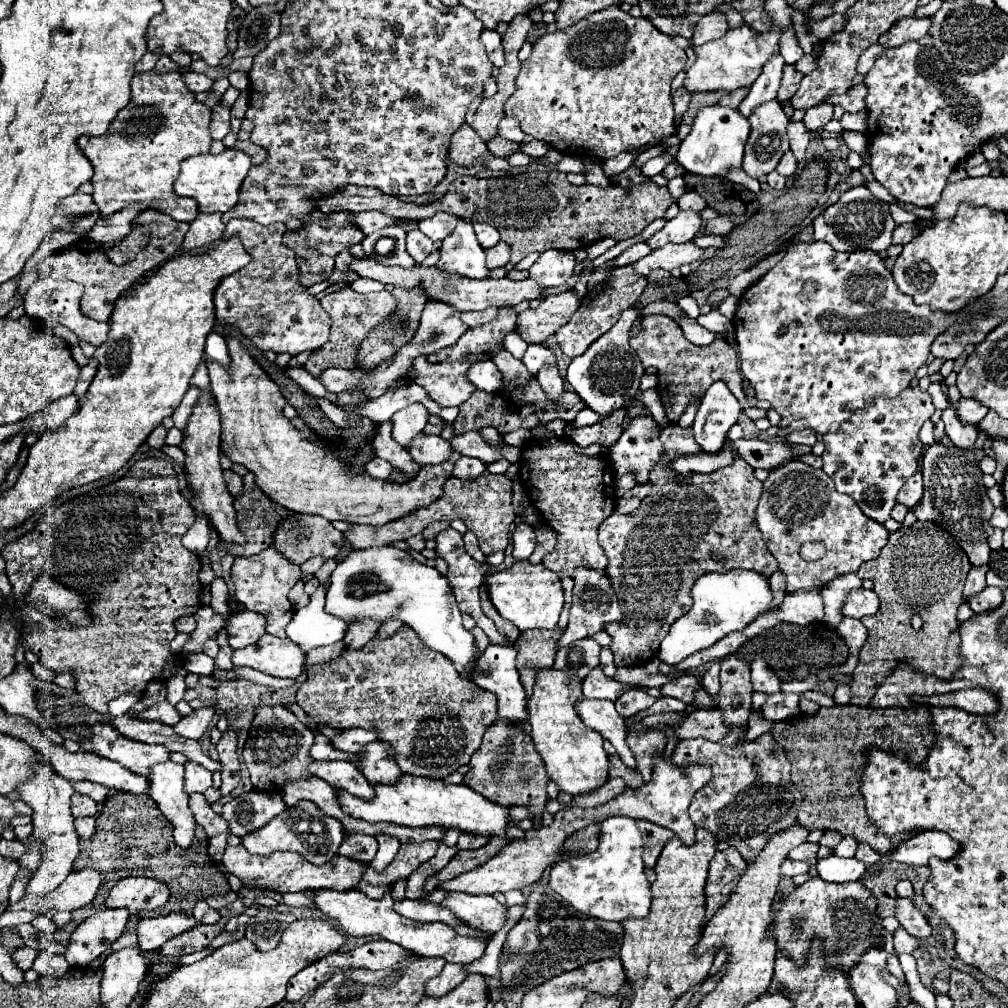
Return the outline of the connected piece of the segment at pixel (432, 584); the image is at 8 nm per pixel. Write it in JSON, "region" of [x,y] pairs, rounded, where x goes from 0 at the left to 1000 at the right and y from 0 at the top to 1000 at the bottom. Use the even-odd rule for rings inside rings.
{"region":[[[377,542],[377,544],[365,544],[365,546],[349,546],[333,562],[327,575],[329,575],[329,579],[323,589],[323,607],[325,609],[335,611],[345,619],[357,617],[363,613],[377,615],[377,617],[383,617],[387,613],[397,613],[403,621],[413,625],[413,629],[425,639],[425,643],[438,647],[450,659],[454,669],[462,669],[464,673],[470,673],[474,669],[476,647],[472,645],[470,631],[458,621],[458,607],[454,605],[450,589],[444,583],[444,575],[442,575],[442,571],[437,571],[433,567],[433,563],[417,560],[405,548],[395,546],[391,542]]]}

